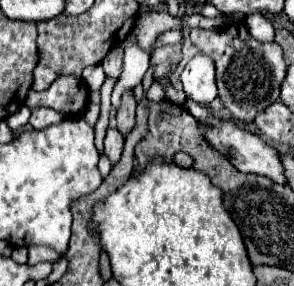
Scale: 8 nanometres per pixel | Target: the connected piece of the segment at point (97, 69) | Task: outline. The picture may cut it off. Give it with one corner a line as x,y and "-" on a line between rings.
100,64
88,66
88,68
84,70
82,80
86,82
90,94
98,94
98,90
100,90
100,86
102,86
102,82
104,82
104,76
106,76
106,74
104,74
104,70
102,70

